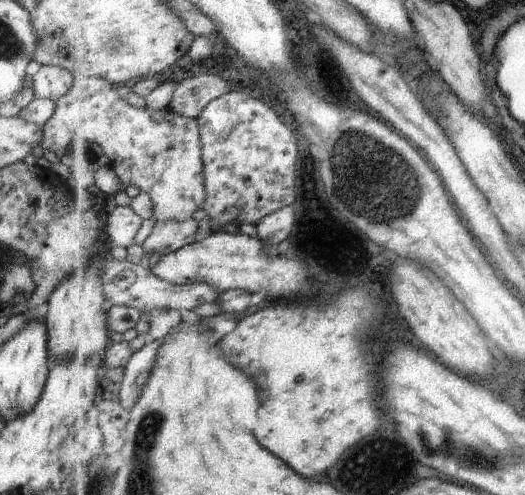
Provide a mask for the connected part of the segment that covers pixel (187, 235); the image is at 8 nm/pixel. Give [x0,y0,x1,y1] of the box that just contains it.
[143,217,200,257]

